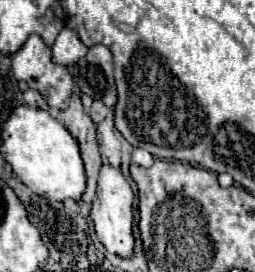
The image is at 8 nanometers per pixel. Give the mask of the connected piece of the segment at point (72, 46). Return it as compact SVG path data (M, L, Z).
M64 27L52 45L52 57L60 65L74 65L82 55L86 55L86 45L78 39L78 33Z

